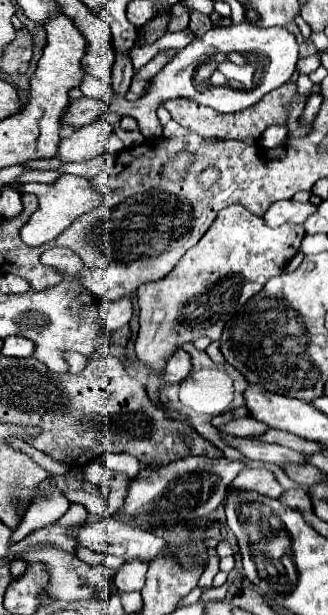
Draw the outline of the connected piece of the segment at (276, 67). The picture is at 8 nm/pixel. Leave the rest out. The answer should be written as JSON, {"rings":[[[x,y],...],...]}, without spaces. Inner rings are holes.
{"rings":[[[248,22],[240,24],[240,26],[214,26],[210,28],[204,36],[200,38],[194,38],[184,50],[180,50],[174,60],[170,60],[150,82],[150,88],[148,92],[138,98],[136,102],[128,102],[124,96],[120,96],[118,90],[114,90],[114,98],[112,102],[106,106],[102,100],[96,100],[96,98],[86,98],[82,96],[80,100],[74,100],[66,114],[64,114],[64,126],[70,126],[70,128],[80,128],[80,126],[86,126],[90,122],[94,122],[96,118],[102,118],[106,112],[116,112],[120,118],[122,116],[132,116],[138,120],[138,128],[140,132],[144,134],[146,140],[156,140],[160,138],[162,134],[162,126],[158,124],[158,120],[154,120],[154,112],[156,108],[168,100],[168,98],[192,98],[196,100],[198,104],[204,104],[204,106],[210,106],[218,112],[240,112],[240,110],[246,110],[248,106],[254,106],[256,102],[260,102],[268,92],[276,90],[278,86],[282,86],[284,82],[290,80],[294,68],[296,68],[296,62],[298,62],[298,42],[296,38],[286,30],[286,28],[260,28],[260,26],[250,26]],[[230,52],[240,52],[240,54],[260,54],[264,56],[264,62],[266,64],[258,64],[258,84],[250,90],[246,88],[230,88],[230,86],[210,86],[204,82],[200,82],[196,78],[198,74],[198,68],[202,64],[206,64],[214,54],[230,54]]]}

